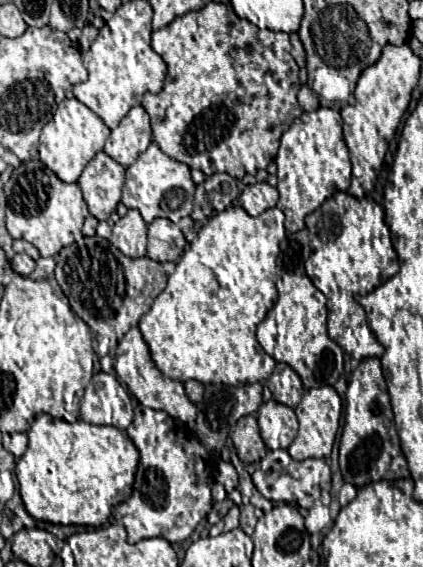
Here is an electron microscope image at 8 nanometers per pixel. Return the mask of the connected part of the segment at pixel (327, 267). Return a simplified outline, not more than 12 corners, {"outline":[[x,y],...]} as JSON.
{"outline":[[335,193],[305,223],[305,269],[329,337],[357,361],[385,349],[359,297],[400,269],[384,208]]}

